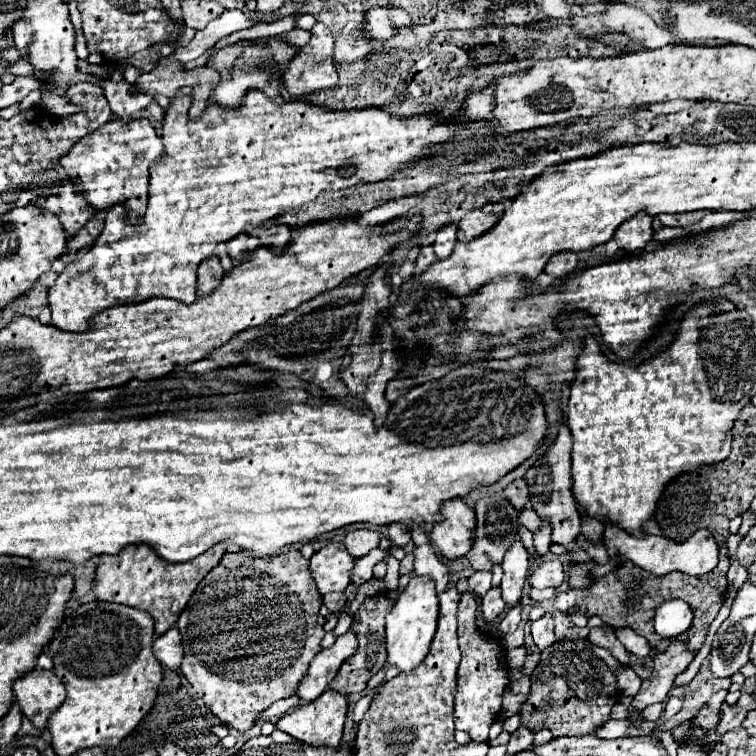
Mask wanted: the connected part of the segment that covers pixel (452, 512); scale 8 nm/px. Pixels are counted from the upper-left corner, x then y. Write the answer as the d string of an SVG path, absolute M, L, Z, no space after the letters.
M459 498L447 500L441 504L443 520L435 524L431 532L431 542L437 546L443 558L457 560L465 556L473 542L475 530L475 512L465 506Z

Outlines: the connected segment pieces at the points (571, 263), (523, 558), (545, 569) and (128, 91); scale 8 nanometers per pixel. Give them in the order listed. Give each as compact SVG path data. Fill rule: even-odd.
M559 252L559 254L549 258L549 262L545 266L545 272L549 276L553 276L555 280L561 280L569 272L573 272L575 268L577 268L577 254L573 254L573 252Z
M515 540L513 548L505 552L505 560L501 562L501 566L503 566L503 580L501 580L503 600L507 602L507 608L511 608L521 600L521 590L525 586L529 570L529 552L519 540Z
M557 560L551 562L543 562L531 576L529 576L529 584L533 588L547 588L547 586L561 586L565 582L565 566Z
M105 80L101 84L101 88L103 88L105 98L109 100L111 112L123 120L133 118L137 112L145 110L153 100L153 96L149 92L143 92L135 84L129 84L129 82L117 84L117 82Z

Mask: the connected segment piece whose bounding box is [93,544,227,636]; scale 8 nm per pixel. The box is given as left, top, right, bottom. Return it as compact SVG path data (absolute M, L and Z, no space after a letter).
M215 544L201 556L181 562L181 564L169 564L151 552L149 546L127 546L121 554L99 556L99 566L95 572L95 596L101 602L119 602L125 606L133 606L137 610L143 610L153 616L155 620L155 634L165 634L169 628L175 626L181 610L189 602L191 594L195 592L197 584L207 576L211 568L215 568L225 554L225 544Z

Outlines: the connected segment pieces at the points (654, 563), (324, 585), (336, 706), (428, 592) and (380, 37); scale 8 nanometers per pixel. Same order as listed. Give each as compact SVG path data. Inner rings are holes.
M607 524L605 532L603 532L603 542L607 544L607 550L609 550L611 556L625 556L633 564L637 564L639 568L643 568L643 570L647 570L655 576L665 576L673 570L685 572L685 574L691 574L691 576L701 576L701 574L711 572L717 566L717 560L719 560L719 546L713 540L711 532L705 530L705 528L697 530L685 542L677 544L677 542L667 540L663 536L633 536L629 532L625 532L623 528L615 526L615 524Z
M329 542L309 560L309 572L321 594L343 592L351 582L355 560L343 542Z
M325 690L317 700L313 700L311 704L305 704L301 708L295 708L291 712L287 712L275 726L279 730L283 730L285 734L293 736L295 740L301 740L309 746L315 748L337 748L341 742L341 734L343 734L343 722L345 722L345 712L347 712L347 698L335 690Z
M411 578L407 588L399 594L393 604L387 624L385 624L385 640L387 640L387 666L395 666L397 670L413 670L429 652L429 644L437 630L437 614L439 602L435 592L435 582L431 578Z
M373 6L365 12L363 36L375 42L387 42L399 28L413 30L413 22L401 6Z

